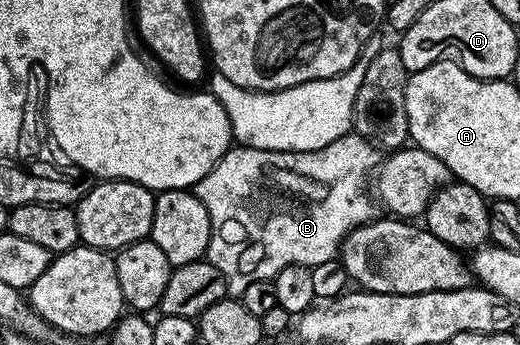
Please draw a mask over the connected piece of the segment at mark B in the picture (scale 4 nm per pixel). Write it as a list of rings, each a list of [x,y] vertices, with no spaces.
[[[349,133],[338,137],[338,141],[330,141],[330,145],[326,145],[320,151],[263,151],[262,149],[254,149],[253,147],[233,146],[222,158],[212,166],[212,171],[206,173],[206,177],[202,177],[202,181],[196,184],[194,194],[200,198],[202,205],[206,205],[206,213],[210,213],[210,225],[212,226],[212,236],[208,242],[207,262],[214,264],[218,269],[218,273],[222,273],[222,277],[228,286],[228,295],[238,297],[246,289],[246,285],[250,285],[250,281],[258,281],[259,279],[275,279],[276,274],[282,269],[286,269],[286,265],[306,265],[313,268],[322,265],[322,261],[330,261],[337,258],[340,254],[340,245],[344,242],[346,236],[351,233],[355,227],[361,227],[363,223],[371,223],[377,214],[378,207],[371,198],[370,200],[364,196],[364,182],[369,182],[370,176],[375,172],[378,166],[377,148],[373,147],[367,139],[361,135]]]

